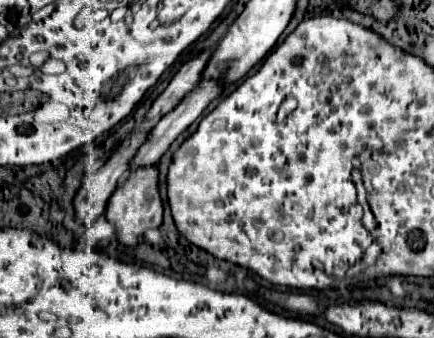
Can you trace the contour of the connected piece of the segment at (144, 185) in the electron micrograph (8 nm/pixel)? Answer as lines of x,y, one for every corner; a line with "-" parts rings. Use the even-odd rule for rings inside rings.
142,168
138,172
130,172
120,188
110,196
106,208
106,220
116,230
116,240
124,246
138,246
144,232
150,228
160,228
162,224
162,200
158,194
158,168

